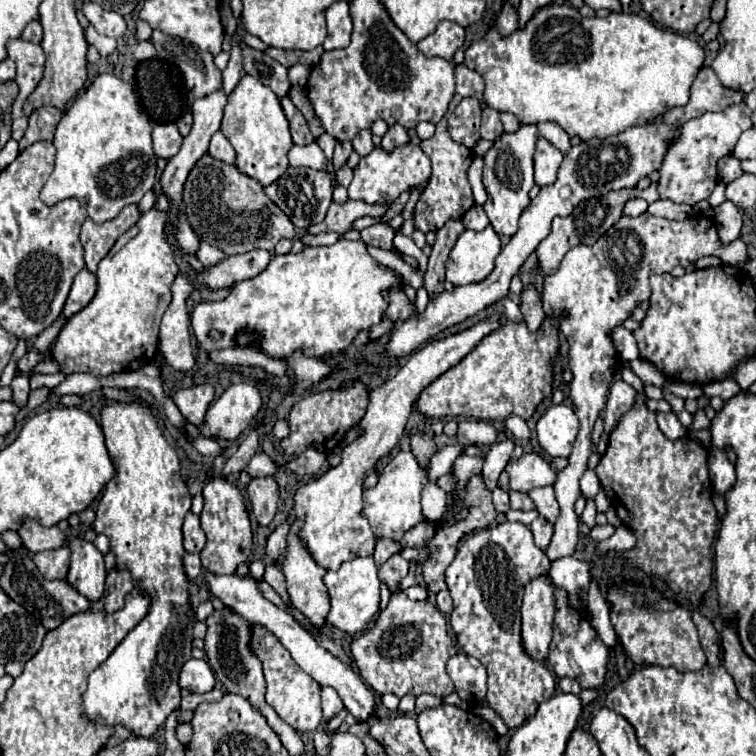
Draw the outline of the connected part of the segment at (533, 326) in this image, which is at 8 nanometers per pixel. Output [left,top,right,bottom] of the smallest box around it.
[519,284,545,332]

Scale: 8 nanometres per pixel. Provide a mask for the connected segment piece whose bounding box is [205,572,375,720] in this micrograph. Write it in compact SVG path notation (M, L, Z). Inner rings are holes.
M205 572L205 582L209 586L209 592L213 596L217 596L227 608L235 610L237 614L241 614L247 622L251 624L259 624L263 628L267 628L287 650L289 654L293 656L293 660L299 664L299 668L303 672L307 672L321 688L325 686L331 686L337 690L337 694L341 696L345 708L355 716L355 718L361 718L361 720L367 720L371 718L373 714L373 708L375 708L375 700L373 700L373 694L371 690L361 682L359 674L351 670L349 664L341 662L337 656L333 656L331 652L327 652L305 628L301 628L295 618L291 614L287 614L285 610L277 608L275 604L271 604L259 590L259 584L255 580L251 580L249 576L247 578L239 578L239 576L219 576L219 574L213 574L213 572Z

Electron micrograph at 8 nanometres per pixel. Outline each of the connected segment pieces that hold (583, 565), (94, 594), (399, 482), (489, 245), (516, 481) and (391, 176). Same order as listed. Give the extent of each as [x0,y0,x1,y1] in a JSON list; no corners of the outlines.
[[549,558,590,610],[67,538,107,602],[363,452,429,540],[445,226,501,286],[505,452,557,492],[347,144,431,204]]

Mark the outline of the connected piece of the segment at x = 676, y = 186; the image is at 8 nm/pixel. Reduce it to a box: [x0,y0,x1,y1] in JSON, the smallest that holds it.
[659,102,751,204]

